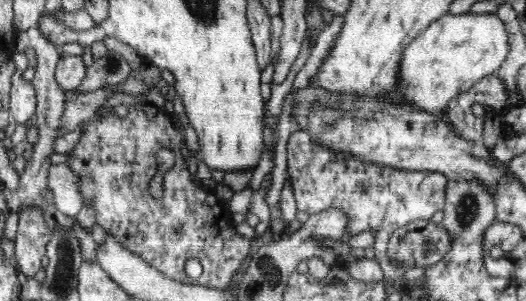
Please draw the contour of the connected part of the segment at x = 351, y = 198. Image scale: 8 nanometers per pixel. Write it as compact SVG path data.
M297 130L288 137L287 142L287 166L286 171L297 204L297 210L306 214L318 214L328 208L337 208L347 214L348 222L345 230L346 237L353 237L364 230L370 230L375 235L376 260L380 262L380 268L386 272L384 276L388 280L394 280L400 276L405 268L396 266L387 255L386 244L389 243L392 233L410 222L416 220L429 220L438 210L443 210L445 203L445 192L448 178L440 172L430 172L428 170L413 171L390 167L390 165L380 165L364 159L356 159L350 153L344 151L334 151L330 147L318 145L311 140L310 134L306 130Z

